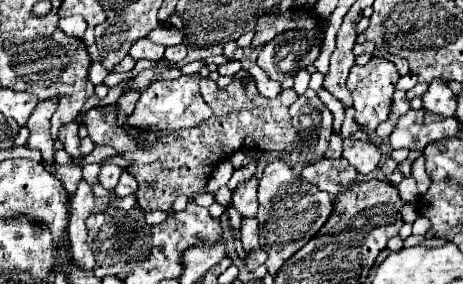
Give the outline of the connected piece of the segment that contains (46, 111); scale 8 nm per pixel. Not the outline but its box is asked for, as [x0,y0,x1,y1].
[25,98,59,162]

